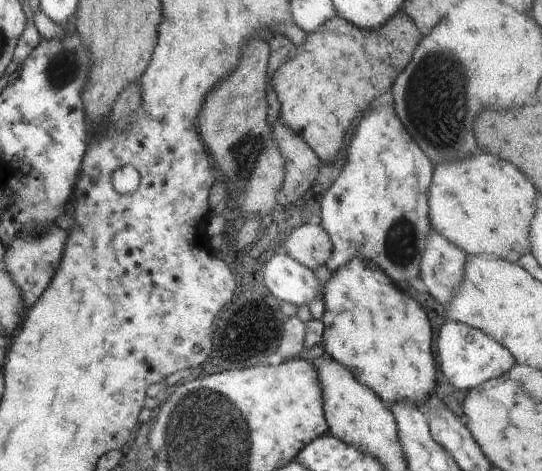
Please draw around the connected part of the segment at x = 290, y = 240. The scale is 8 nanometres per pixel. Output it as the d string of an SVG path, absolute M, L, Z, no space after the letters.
M304 224L285 239L284 248L290 258L312 270L324 266L332 254L332 242L321 225Z

